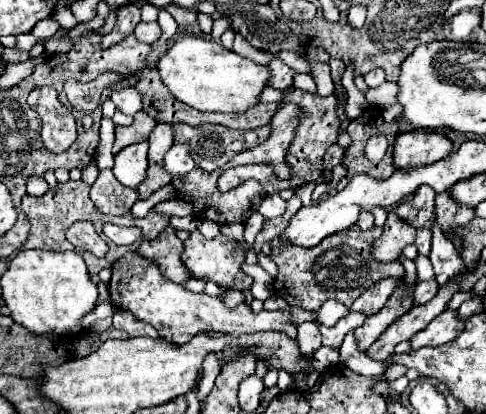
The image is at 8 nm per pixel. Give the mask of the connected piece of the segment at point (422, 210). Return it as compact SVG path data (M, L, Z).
M420 188L412 200L398 204L394 210L396 214L410 222L414 228L424 228L428 224L428 228L432 228L436 216L434 216L434 196L436 192L432 192L432 188Z

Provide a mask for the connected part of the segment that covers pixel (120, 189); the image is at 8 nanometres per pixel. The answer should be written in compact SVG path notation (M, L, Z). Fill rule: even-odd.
M110 168L102 170L98 180L92 186L92 202L94 206L110 216L120 216L132 208L132 204L138 200L138 192L122 186Z

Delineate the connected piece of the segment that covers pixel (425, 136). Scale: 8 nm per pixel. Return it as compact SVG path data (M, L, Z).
M428 130L400 132L394 142L394 164L396 168L402 170L434 164L450 154L452 154L452 142L444 134Z

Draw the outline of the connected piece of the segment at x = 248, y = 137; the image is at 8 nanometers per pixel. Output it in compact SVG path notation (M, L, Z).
M172 124L174 128L174 144L188 144L190 146L190 156L194 158L196 166L204 172L214 172L216 168L224 166L228 160L232 160L238 152L250 150L258 144L262 144L270 136L270 128L260 128L260 130L230 130L220 124L202 124L202 126L188 126L188 124Z

